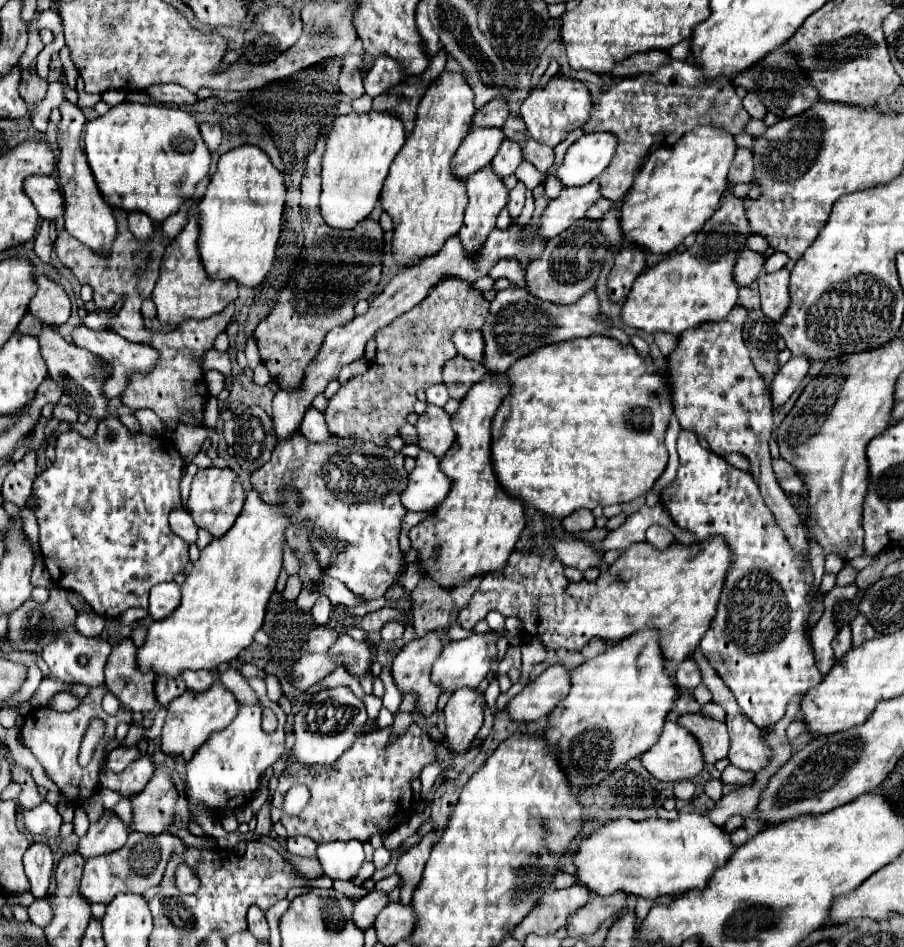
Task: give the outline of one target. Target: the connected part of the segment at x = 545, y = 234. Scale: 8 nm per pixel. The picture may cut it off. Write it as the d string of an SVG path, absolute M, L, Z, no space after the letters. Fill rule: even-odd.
M592 181L582 187L562 189L556 199L548 203L544 209L540 223L538 223L538 235L544 243L548 243L552 237L560 235L560 231L566 231L570 223L584 217L586 209L600 197L598 183Z

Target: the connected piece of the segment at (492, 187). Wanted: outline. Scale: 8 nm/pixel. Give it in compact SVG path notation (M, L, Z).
M484 167L478 173L474 173L472 177L468 177L466 195L468 195L468 205L464 209L464 225L458 233L458 237L460 237L460 243L462 243L464 251L468 251L470 257L474 257L474 255L480 253L484 241L488 239L488 233L496 227L496 217L508 201L508 189L504 187L502 179L492 173L490 167Z

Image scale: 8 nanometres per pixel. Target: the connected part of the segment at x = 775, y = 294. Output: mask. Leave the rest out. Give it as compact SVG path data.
M780 269L780 271L770 273L770 275L762 273L758 277L762 311L772 321L778 321L784 315L784 311L788 309L788 303L790 303L790 299L788 299L790 297L788 279L790 279L790 271L788 269Z

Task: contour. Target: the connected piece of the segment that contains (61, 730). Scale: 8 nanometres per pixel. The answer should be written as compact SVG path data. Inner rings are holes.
M92 687L90 693L82 699L82 705L78 709L70 712L59 712L52 707L38 707L32 709L26 717L24 717L24 725L22 725L22 745L28 747L34 757L38 759L38 763L44 767L46 775L56 783L56 787L60 789L60 793L76 807L84 805L86 799L90 799L90 795L96 793L98 789L98 773L102 769L102 753L104 753L104 745L110 737L114 737L114 729L120 721L132 723L132 713L130 711L118 711L116 717L110 717L108 713L104 713L102 709L102 697L104 697L104 687ZM92 719L100 719L104 721L104 737L98 743L92 761L88 763L88 767L80 767L76 757L78 757L78 749L80 743L88 731L88 725Z

